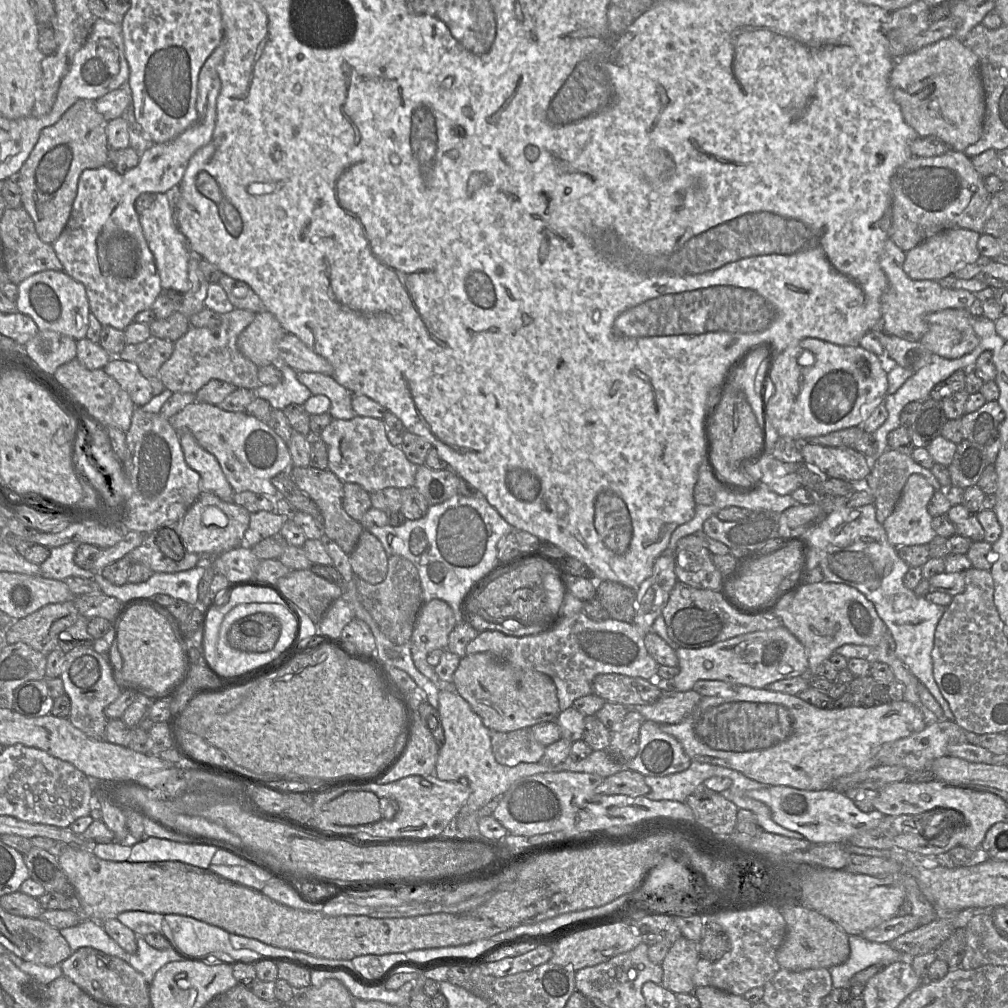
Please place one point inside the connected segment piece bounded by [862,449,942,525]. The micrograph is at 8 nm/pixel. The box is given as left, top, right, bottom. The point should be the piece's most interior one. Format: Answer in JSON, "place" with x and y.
{"place":[890,472]}

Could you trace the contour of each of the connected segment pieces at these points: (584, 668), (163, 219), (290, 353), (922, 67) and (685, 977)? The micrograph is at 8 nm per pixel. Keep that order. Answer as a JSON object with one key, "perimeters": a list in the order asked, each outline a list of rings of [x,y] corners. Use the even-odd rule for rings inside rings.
{"perimeters":[[[[583,611],[561,617],[553,622],[553,626],[538,634],[521,637],[507,635],[498,630],[481,631],[466,647],[466,654],[490,652],[498,659],[515,667],[539,671],[548,675],[557,688],[557,697],[560,711],[573,705],[573,702],[585,695],[593,693],[592,682],[598,674],[621,674],[630,677],[640,677],[647,680],[656,680],[659,664],[648,653],[644,644],[645,633],[633,623],[608,618],[603,621],[590,619]]],[[[155,194],[154,204],[140,215],[140,224],[147,244],[154,255],[163,289],[173,289],[185,294],[190,289],[188,262],[191,255],[187,238],[179,232],[174,221],[171,194]]],[[[286,333],[278,343],[281,363],[285,363],[297,373],[318,372],[333,375],[332,365],[322,356],[309,349],[297,336]]],[[[956,37],[941,39],[895,59],[889,83],[905,122],[919,137],[936,136],[955,151],[964,151],[980,139],[986,105],[979,61]]],[[[679,938],[661,963],[662,986],[674,994],[691,994],[695,990],[693,975],[700,958],[699,943]]]]}

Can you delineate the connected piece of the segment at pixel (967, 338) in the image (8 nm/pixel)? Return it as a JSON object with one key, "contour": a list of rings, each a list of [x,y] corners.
{"contour":[[[965,309],[930,313],[927,316],[928,331],[919,341],[936,356],[960,358],[972,352],[979,344],[973,319]]]}

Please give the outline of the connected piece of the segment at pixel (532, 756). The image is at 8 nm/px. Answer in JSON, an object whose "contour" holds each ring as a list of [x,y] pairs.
{"contour":[[[529,728],[491,731],[491,746],[497,762],[505,766],[537,763],[544,756],[546,747],[534,738]]]}

